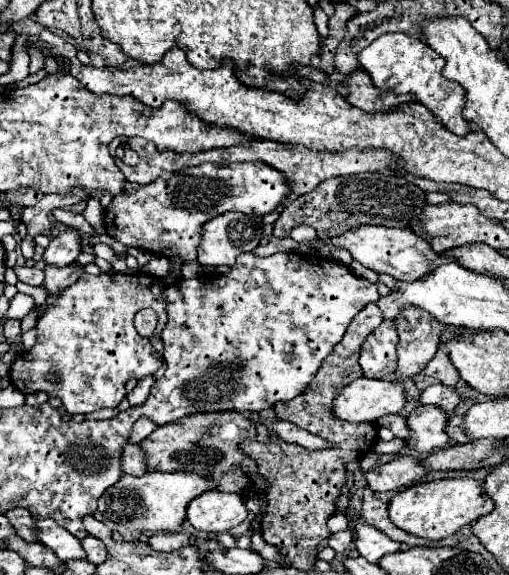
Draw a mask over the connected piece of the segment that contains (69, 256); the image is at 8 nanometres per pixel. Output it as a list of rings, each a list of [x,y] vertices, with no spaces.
[[[67,229],[67,231],[61,231],[49,243],[49,247],[43,255],[43,261],[45,261],[45,265],[51,265],[51,267],[67,267],[67,265],[75,263],[79,253],[81,253],[79,233],[75,229]]]

